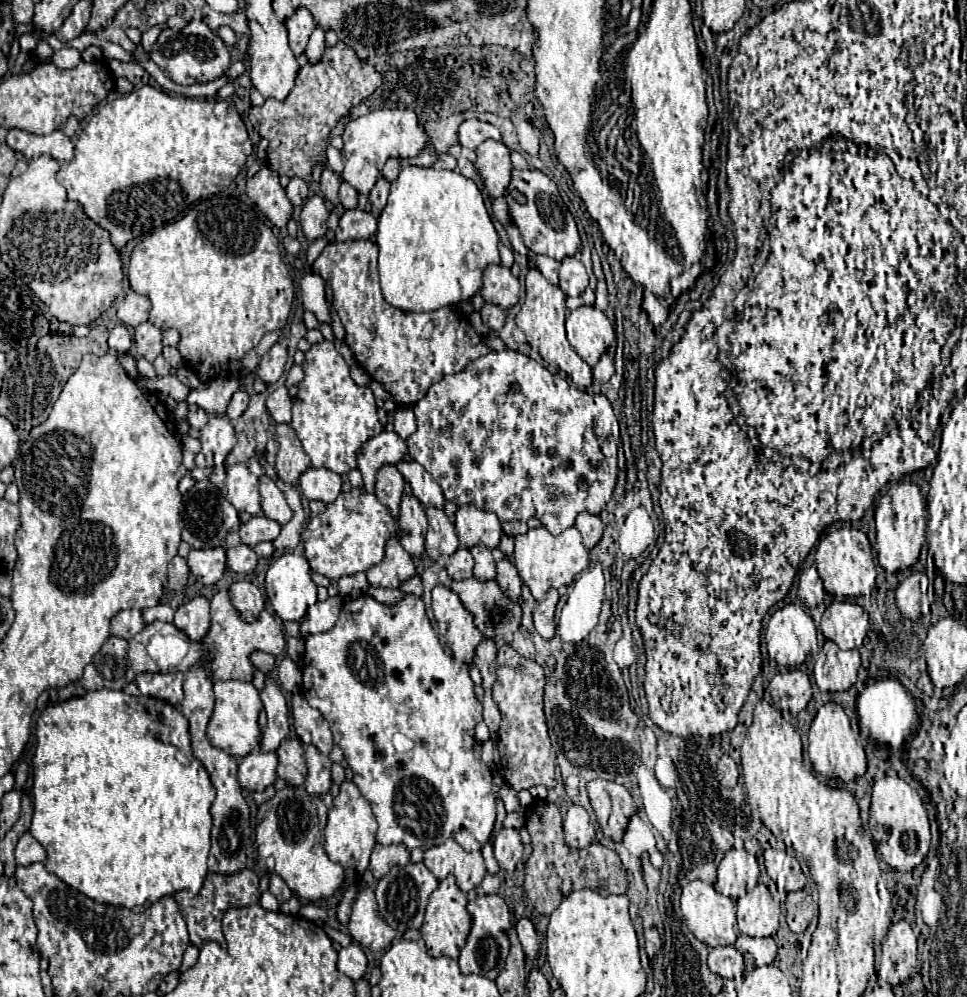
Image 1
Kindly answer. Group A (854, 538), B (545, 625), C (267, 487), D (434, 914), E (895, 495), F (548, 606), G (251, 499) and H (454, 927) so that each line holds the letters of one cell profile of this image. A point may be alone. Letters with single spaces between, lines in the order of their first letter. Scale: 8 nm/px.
A
B F
C
D H
E
G

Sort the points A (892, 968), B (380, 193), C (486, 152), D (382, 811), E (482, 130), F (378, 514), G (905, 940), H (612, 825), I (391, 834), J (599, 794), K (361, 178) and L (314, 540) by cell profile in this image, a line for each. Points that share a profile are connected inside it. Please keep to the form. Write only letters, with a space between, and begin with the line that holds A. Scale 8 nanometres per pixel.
A G
B
C
D I
E
F L
H J
K

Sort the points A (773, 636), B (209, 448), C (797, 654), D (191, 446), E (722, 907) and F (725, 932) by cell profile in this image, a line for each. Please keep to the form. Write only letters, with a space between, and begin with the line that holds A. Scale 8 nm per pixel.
A C
B
D
E F

